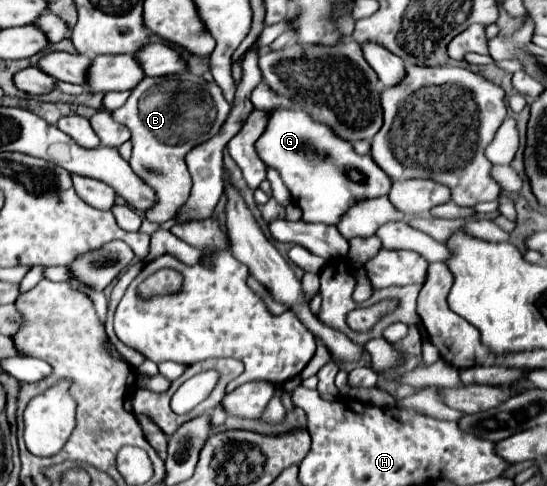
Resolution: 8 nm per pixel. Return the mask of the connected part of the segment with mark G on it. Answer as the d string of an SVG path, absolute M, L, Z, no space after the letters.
M272 111L266 131L256 141L256 151L268 167L280 173L294 203L302 209L302 219L308 223L336 225L356 201L384 197L392 187L390 177L370 155L358 155L352 143L336 137L330 127L314 123L302 111Z

